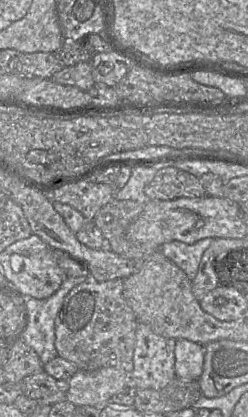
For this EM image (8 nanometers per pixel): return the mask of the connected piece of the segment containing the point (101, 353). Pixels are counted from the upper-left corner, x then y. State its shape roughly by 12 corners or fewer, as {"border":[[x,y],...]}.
{"border":[[89,276],[55,320],[59,357],[131,374],[139,322],[123,279]]}

